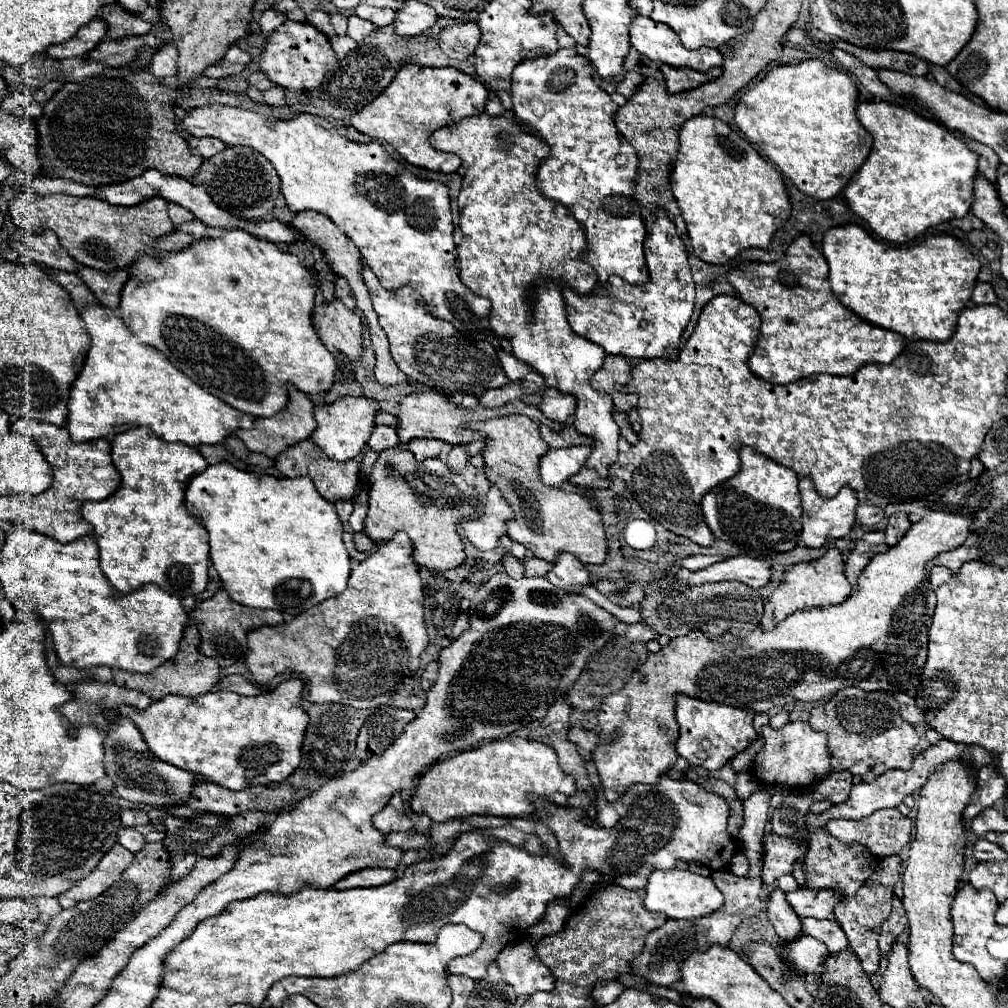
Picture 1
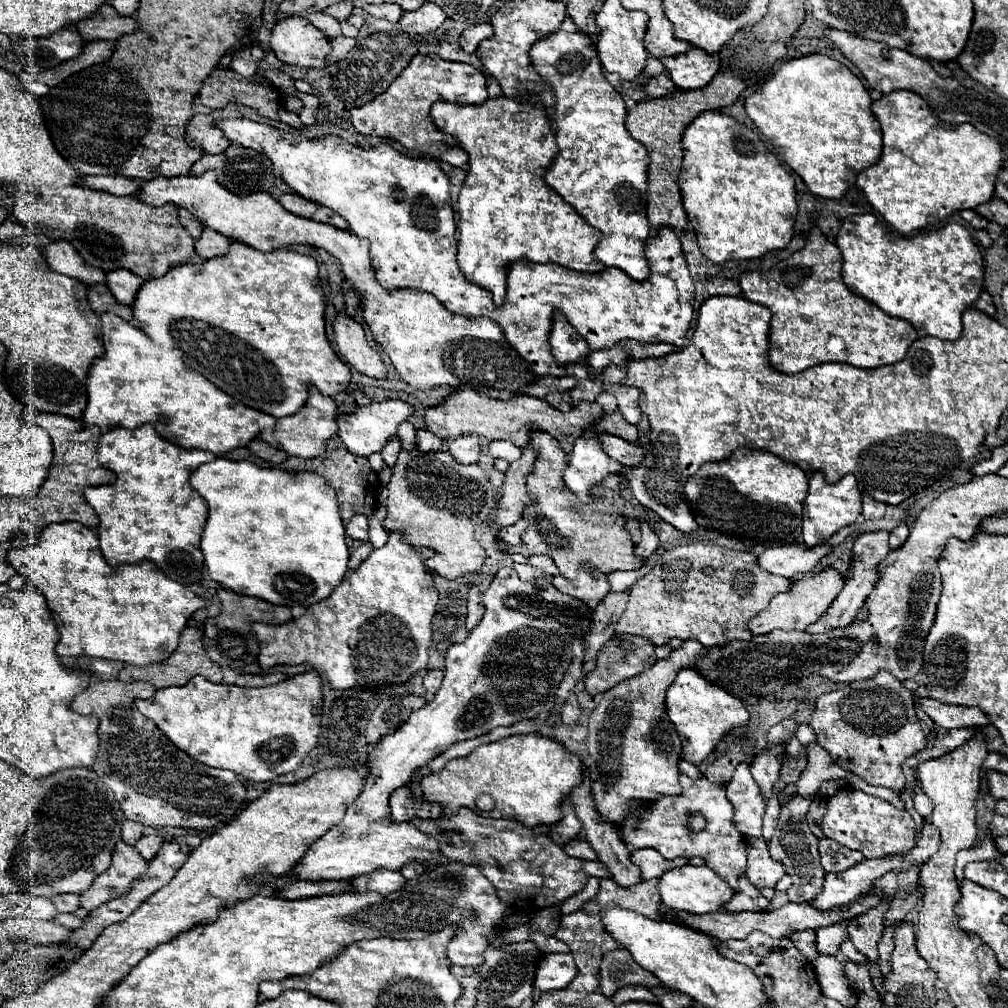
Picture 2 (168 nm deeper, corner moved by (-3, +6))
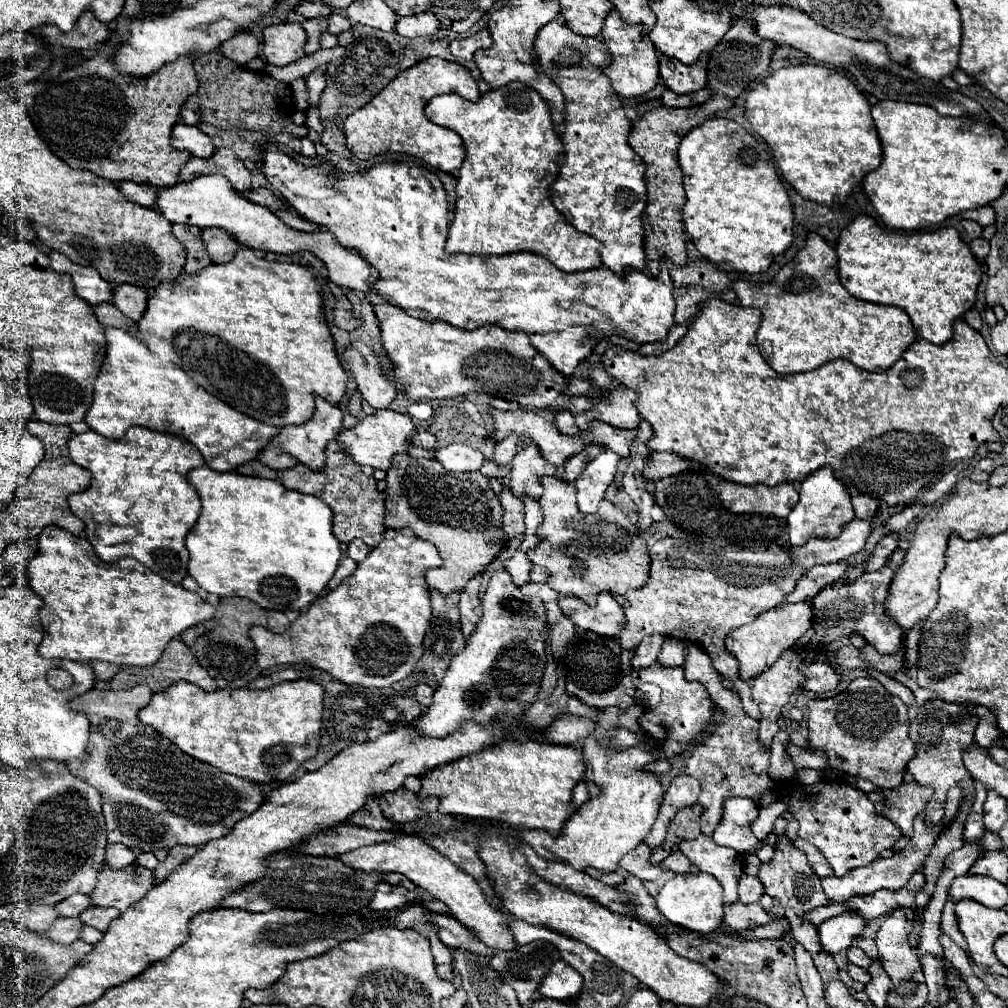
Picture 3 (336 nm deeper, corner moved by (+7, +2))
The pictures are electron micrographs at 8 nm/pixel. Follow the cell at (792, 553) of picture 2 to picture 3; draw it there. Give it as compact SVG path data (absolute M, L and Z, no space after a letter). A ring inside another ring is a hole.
M870 520L848 522L838 538L812 538L800 548L788 548L792 564L802 570L810 570L816 564L838 562L864 548L870 534Z

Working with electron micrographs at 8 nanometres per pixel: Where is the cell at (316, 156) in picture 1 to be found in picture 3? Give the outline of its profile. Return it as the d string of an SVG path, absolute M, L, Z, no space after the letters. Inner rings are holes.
M270 142L256 144L254 150L260 156L258 166L264 172L266 180L274 188L278 188L288 204L300 216L330 230L342 246L356 248L378 270L374 290L390 304L406 310L410 316L430 322L444 320L466 330L474 330L486 324L498 324L508 332L524 332L530 338L530 344L564 378L574 374L574 368L594 352L594 346L604 336L620 334L638 344L648 344L666 340L670 328L674 326L676 302L672 296L672 278L666 268L662 268L658 276L629 272L626 280L622 280L604 266L588 272L566 274L558 270L550 260L530 252L514 252L504 256L448 256L444 252L449 230L446 192L438 176L416 162L384 160L366 170L346 172L332 162L302 166L296 158L278 150Z

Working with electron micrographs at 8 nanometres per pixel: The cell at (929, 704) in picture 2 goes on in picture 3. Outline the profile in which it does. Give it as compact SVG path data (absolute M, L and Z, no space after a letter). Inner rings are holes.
M968 706L966 712L972 716L978 716L978 728L976 728L976 736L974 736L976 742L984 748L990 748L992 736L1002 736L1000 730L996 728L996 720L994 720L992 712L984 706Z

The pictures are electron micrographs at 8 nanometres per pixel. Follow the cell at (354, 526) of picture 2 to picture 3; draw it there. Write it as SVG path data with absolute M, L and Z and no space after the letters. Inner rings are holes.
M352 540L350 544L348 544L348 548L346 548L346 552L348 552L348 556L352 558L352 560L356 560L356 562L362 562L364 558L366 558L366 554L370 552L370 548L362 542L362 540Z

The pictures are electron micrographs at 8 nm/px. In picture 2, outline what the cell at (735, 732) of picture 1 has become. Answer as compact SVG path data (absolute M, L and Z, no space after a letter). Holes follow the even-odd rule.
M684 668L678 672L674 684L666 692L666 714L670 722L674 724L680 742L682 742L682 760L688 760L692 764L700 764L710 756L710 752L716 748L716 744L722 740L726 732L730 732L734 726L742 726L748 722L748 712L740 698L728 694L724 688L710 684L700 676L694 668Z

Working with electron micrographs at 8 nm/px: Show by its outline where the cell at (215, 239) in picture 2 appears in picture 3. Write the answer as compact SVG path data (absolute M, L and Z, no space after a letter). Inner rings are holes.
M218 228L202 230L202 242L214 264L230 262L234 252L238 250L238 244L232 240L232 236L228 236L224 230L218 230Z

